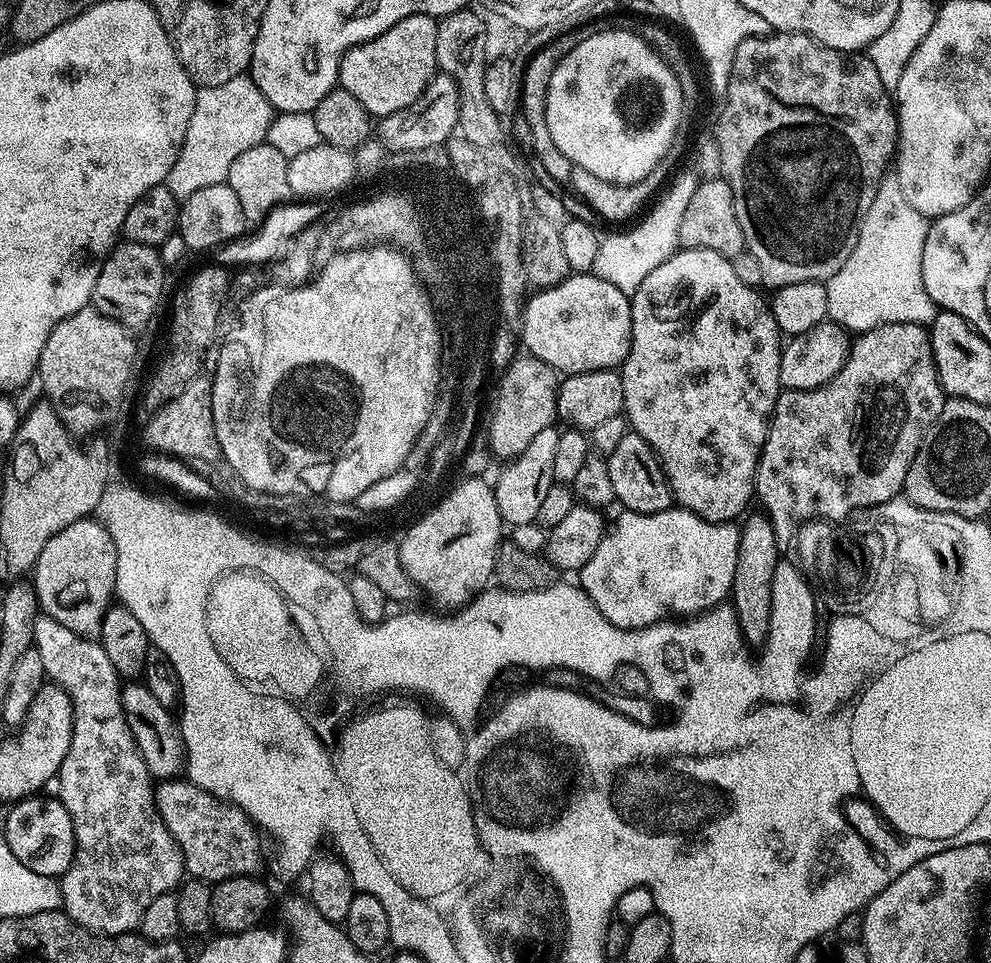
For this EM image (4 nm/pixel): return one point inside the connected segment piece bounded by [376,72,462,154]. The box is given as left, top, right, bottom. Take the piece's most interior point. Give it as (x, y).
(428, 123)

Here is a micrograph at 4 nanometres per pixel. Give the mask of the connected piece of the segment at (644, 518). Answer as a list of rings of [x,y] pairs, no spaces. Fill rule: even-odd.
[[[679,506],[654,514],[627,510],[619,514],[590,562],[578,570],[579,587],[610,623],[619,628],[648,628],[669,618],[704,614],[729,599],[740,542],[735,523],[706,522]]]

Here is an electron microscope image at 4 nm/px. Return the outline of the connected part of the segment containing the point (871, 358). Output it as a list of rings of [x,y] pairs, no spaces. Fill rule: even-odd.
[[[898,322],[897,324],[883,324],[877,328],[870,329],[869,332],[861,332],[851,341],[848,357],[846,362],[842,366],[842,370],[838,370],[838,374],[834,374],[834,378],[830,378],[830,382],[826,382],[822,386],[817,388],[811,388],[810,390],[784,390],[781,391],[780,397],[776,400],[776,405],[772,411],[772,418],[768,421],[768,433],[764,439],[764,445],[760,451],[760,457],[758,458],[758,466],[756,467],[756,491],[754,493],[755,499],[760,500],[760,504],[763,515],[767,517],[767,520],[774,532],[774,538],[776,543],[781,546],[787,546],[792,539],[796,536],[796,531],[803,526],[807,520],[844,520],[851,512],[856,512],[859,508],[869,508],[869,510],[875,510],[880,504],[890,502],[892,499],[899,497],[904,490],[904,483],[906,482],[906,470],[910,470],[910,462],[914,462],[914,454],[918,454],[920,449],[920,443],[924,441],[924,436],[930,430],[930,426],[934,422],[934,418],[938,418],[938,414],[942,414],[942,406],[945,402],[944,389],[940,387],[940,381],[936,379],[936,367],[934,366],[934,354],[932,353],[932,337],[929,329],[922,324],[911,324],[910,322]]]

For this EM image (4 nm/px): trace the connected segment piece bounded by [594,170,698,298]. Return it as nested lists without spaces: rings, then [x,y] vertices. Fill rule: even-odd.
[[[690,170],[674,180],[667,185],[668,193],[664,197],[661,195],[647,209],[648,217],[641,224],[633,223],[631,225],[633,228],[629,232],[616,232],[613,236],[605,235],[598,246],[595,275],[610,282],[610,286],[618,286],[618,290],[622,290],[622,294],[626,294],[629,298],[635,294],[638,286],[642,286],[650,270],[658,270],[658,266],[662,266],[662,262],[666,262],[680,248],[682,214],[686,214],[686,206],[690,206],[690,198],[694,198],[698,176],[695,171]]]

